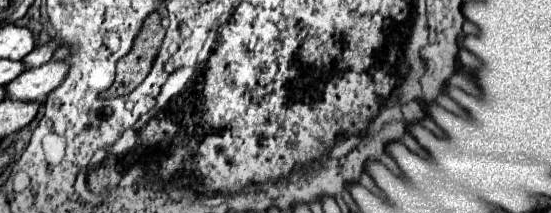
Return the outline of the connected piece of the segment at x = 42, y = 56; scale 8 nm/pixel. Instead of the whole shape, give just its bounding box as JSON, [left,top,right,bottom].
[23,40,61,68]

